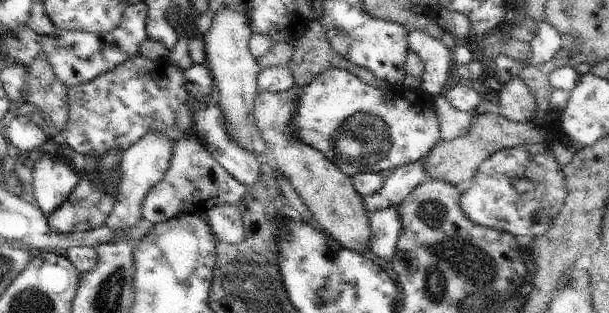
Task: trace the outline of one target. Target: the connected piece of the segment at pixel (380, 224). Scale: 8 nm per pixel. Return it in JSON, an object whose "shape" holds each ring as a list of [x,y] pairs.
{"shape":[[[391,205],[377,209],[370,215],[370,250],[377,254],[378,261],[395,261],[396,244],[401,236],[402,216],[400,206]]]}

